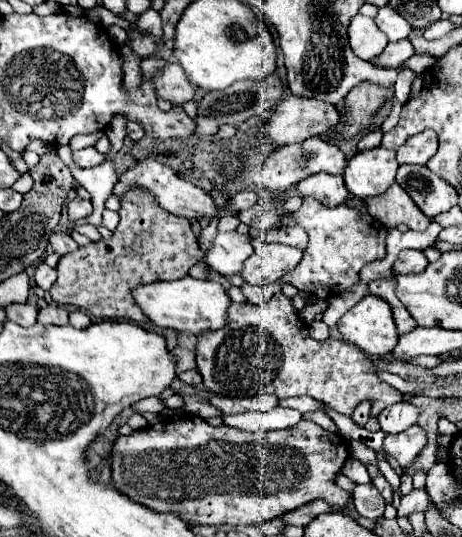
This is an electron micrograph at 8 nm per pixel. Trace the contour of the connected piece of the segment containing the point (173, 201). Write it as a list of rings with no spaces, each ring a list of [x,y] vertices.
[[[144,159],[136,167],[132,167],[130,171],[122,173],[118,185],[114,187],[114,195],[116,197],[122,197],[124,191],[128,191],[132,185],[146,187],[156,197],[156,201],[158,201],[160,207],[164,207],[166,211],[170,211],[170,213],[174,213],[178,217],[188,217],[188,219],[202,219],[202,217],[214,219],[214,217],[218,217],[218,211],[220,209],[216,207],[214,199],[208,193],[204,193],[196,185],[180,179],[170,167],[166,167],[166,165],[162,165],[162,163],[154,161],[154,159]]]

